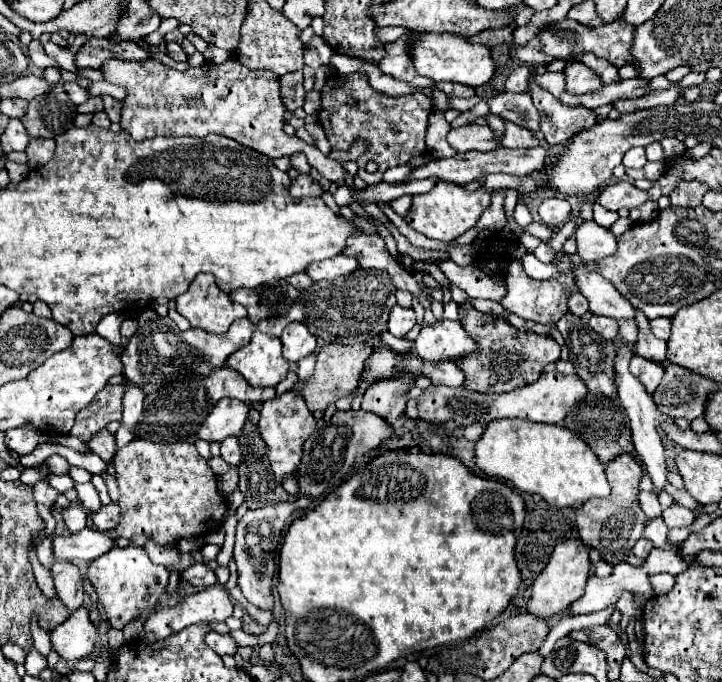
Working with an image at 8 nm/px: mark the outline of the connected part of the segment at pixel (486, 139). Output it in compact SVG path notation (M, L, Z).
M472 124L464 128L450 128L448 132L448 144L456 152L468 152L468 150L494 150L500 148L500 142L496 142L494 132L488 126Z

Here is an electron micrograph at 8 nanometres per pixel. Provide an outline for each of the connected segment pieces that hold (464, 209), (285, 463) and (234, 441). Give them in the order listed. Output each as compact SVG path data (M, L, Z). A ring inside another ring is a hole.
M440 182L430 192L414 196L412 206L410 206L408 214L404 216L404 220L414 230L422 232L428 238L452 242L452 240L456 240L458 236L462 236L466 230L470 230L478 222L480 214L490 204L490 194L492 194L492 190L474 190L474 192L468 192L466 188L456 188L456 184L444 184L444 182Z
M286 392L274 400L266 400L262 404L260 414L262 414L262 418L260 418L258 426L260 426L260 434L264 436L264 442L268 444L270 466L272 466L278 482L282 482L282 478L288 474L294 474L296 464L300 464L302 442L314 432L316 420L314 420L312 412L306 408L304 400L300 400L300 396L296 396L294 392Z
M230 436L230 438L226 438L226 440L220 444L220 456L222 456L224 462L228 462L230 466L238 466L238 464L240 464L242 454L240 454L240 444L238 444L238 438L236 438L236 436Z

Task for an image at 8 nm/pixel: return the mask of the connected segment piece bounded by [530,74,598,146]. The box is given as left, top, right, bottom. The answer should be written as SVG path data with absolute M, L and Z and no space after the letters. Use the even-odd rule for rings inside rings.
M534 74L530 78L530 94L534 100L534 106L540 112L540 130L544 134L544 140L554 146L554 144L564 144L576 132L590 128L598 122L596 114L586 108L564 108L564 104L558 102L552 94L544 92L542 88L536 88Z

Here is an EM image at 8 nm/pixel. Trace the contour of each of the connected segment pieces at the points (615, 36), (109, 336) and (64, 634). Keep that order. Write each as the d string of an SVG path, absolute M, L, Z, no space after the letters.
M622 18L616 20L616 24L598 26L598 28L584 28L582 24L576 24L574 20L560 20L560 24L552 24L552 28L546 28L544 32L540 32L538 38L544 44L544 52L560 60L570 60L570 56L580 54L580 52L594 52L596 56L620 68L624 64L632 64L632 54L630 54L630 46L634 40L632 30L634 26L624 24Z
M122 312L108 314L108 316L104 316L104 320L100 320L96 332L98 332L100 336L104 336L106 340L110 340L112 346L122 348L122 346L124 346L124 340L122 340L122 336L120 336L120 324L122 324L122 320L124 320L124 314L122 314Z
M82 606L66 622L56 626L50 632L50 642L52 650L66 662L88 658L98 642L98 630L90 622L88 610Z

